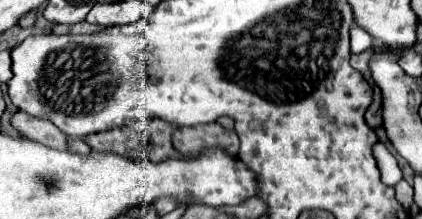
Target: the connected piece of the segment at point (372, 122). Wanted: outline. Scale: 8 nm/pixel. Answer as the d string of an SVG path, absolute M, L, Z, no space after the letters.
M374 85L374 101L372 105L368 107L366 111L366 123L372 127L372 129L378 129L382 127L382 99L380 99L380 89Z

